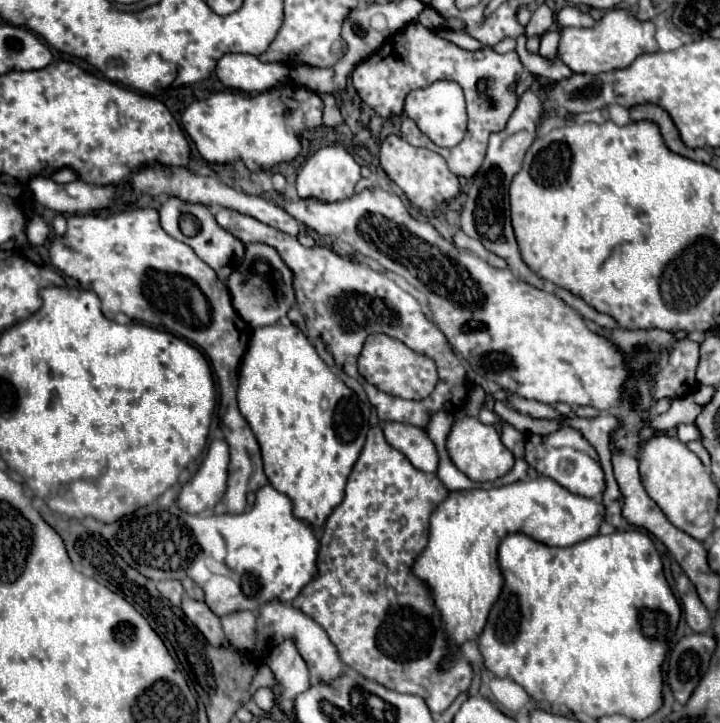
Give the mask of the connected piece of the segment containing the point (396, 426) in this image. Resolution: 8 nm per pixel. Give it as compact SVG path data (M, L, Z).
M384 423L386 441L402 451L410 463L426 473L434 473L438 469L438 453L428 433L414 425L404 423Z

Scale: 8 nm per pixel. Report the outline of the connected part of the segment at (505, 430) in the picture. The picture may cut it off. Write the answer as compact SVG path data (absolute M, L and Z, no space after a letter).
M502 421L502 441L516 457L524 457L526 437L516 427L512 427L508 421Z

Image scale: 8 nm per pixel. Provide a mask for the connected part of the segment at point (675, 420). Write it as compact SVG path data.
M692 395L678 397L672 401L672 407L666 413L650 419L650 427L656 431L670 431L682 423L694 423L694 419L698 417L700 411L702 411L702 407L694 403Z

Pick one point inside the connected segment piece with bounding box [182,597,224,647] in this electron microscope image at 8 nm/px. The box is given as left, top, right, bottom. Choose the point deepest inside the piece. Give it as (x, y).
(208, 624)

